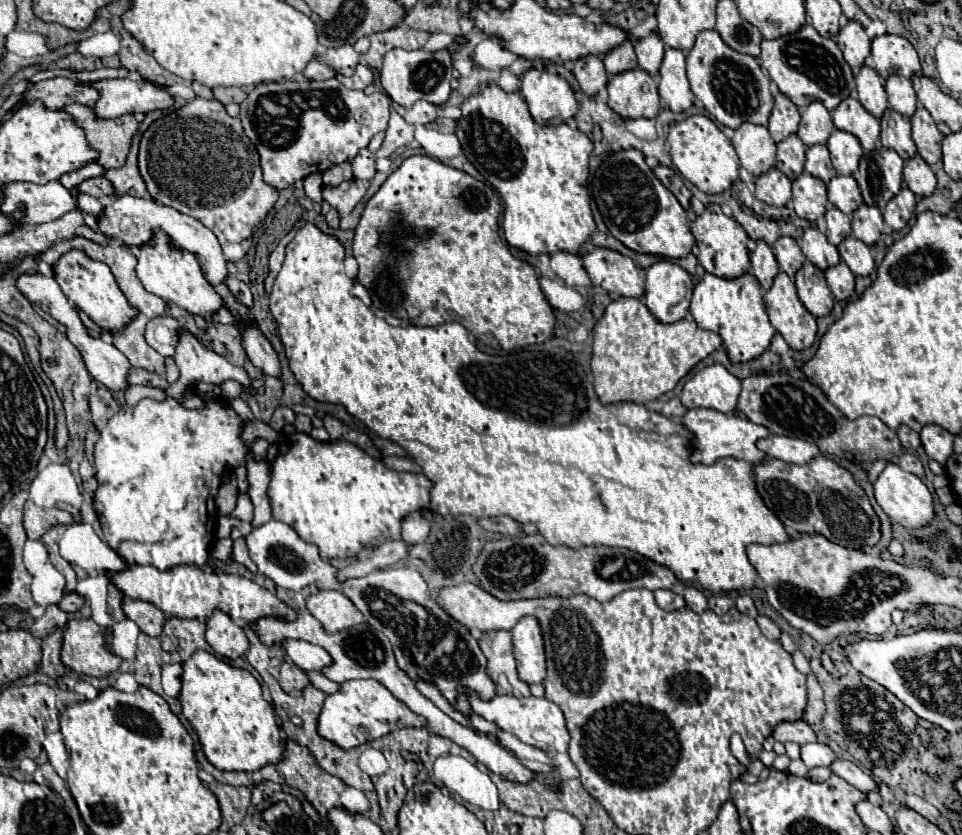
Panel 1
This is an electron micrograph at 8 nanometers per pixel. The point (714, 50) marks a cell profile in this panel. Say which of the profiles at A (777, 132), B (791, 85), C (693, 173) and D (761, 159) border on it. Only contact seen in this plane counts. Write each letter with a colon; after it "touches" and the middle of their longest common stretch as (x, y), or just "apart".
A: touches (773, 102)
B: touches (763, 69)
C: touches (714, 120)
D: touches (751, 122)

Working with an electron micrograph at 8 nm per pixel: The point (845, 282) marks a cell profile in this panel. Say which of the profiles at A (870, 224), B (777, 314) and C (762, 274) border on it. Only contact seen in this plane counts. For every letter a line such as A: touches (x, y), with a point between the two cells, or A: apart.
A: apart
B: apart
C: apart

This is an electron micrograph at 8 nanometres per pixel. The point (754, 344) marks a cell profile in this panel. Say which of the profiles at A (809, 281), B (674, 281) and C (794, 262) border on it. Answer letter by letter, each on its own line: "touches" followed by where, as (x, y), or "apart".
A: apart
B: touches (690, 299)
C: apart

